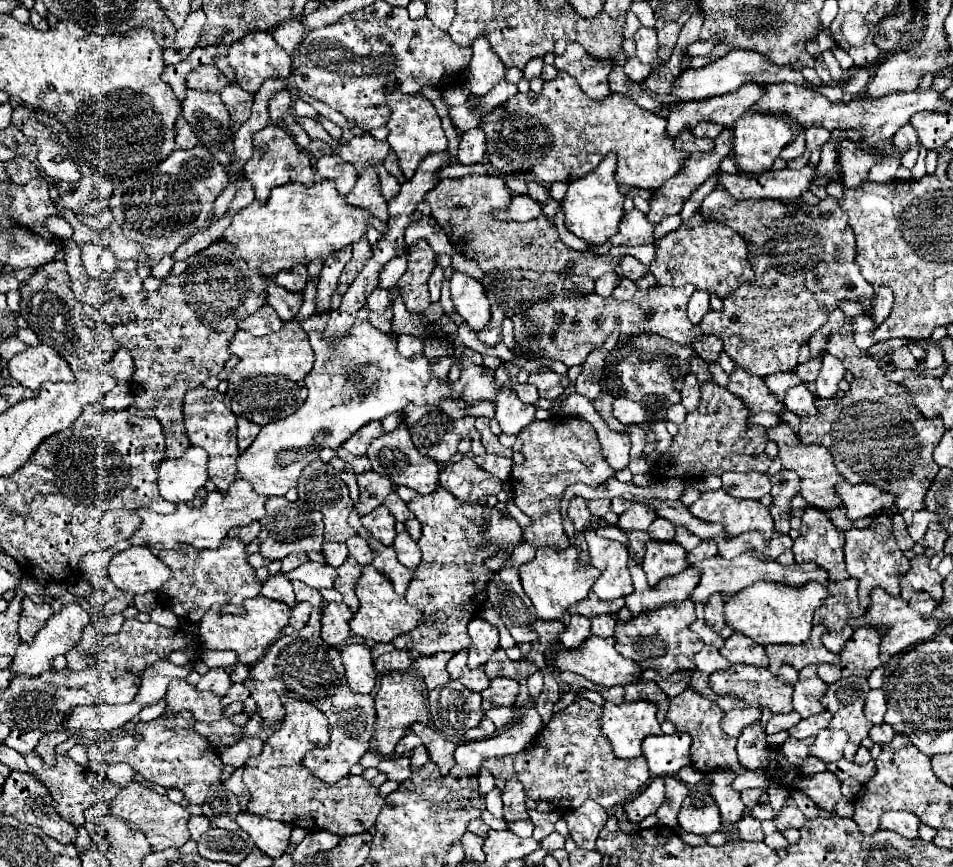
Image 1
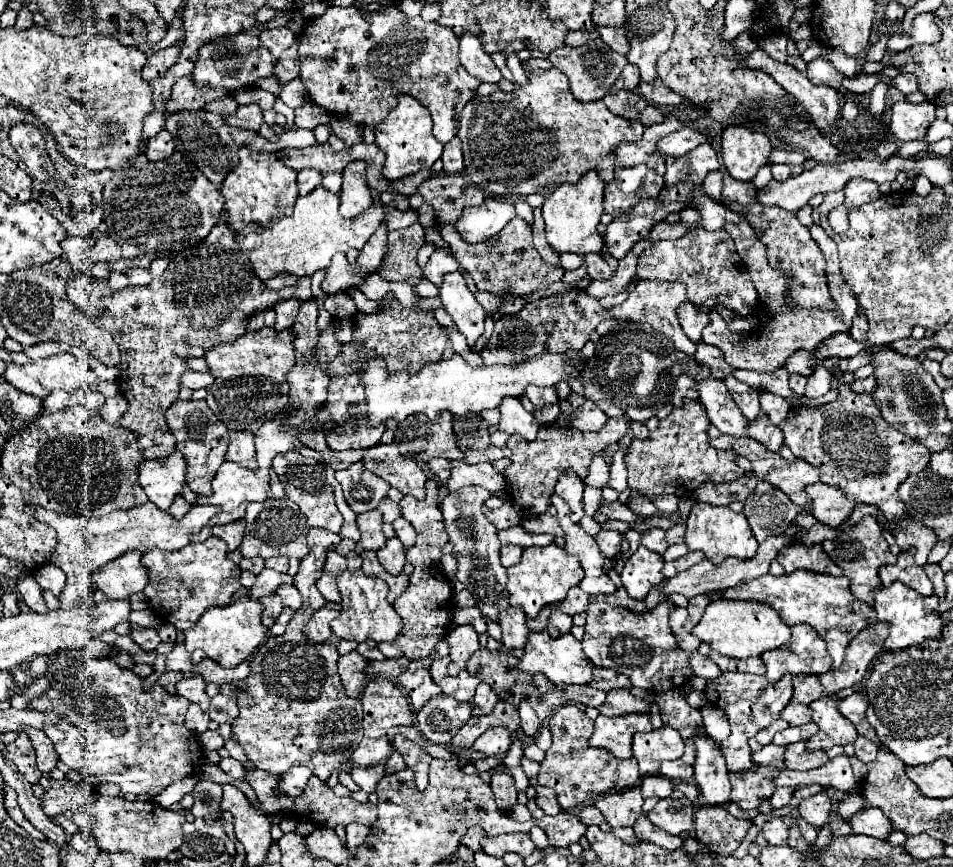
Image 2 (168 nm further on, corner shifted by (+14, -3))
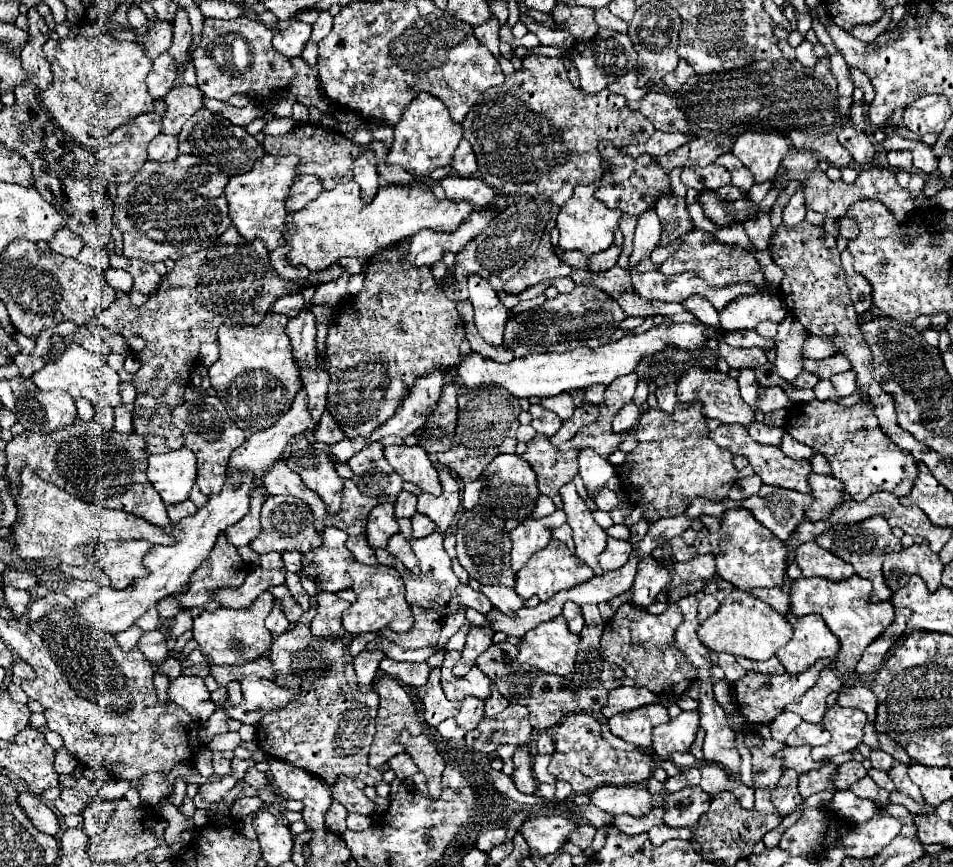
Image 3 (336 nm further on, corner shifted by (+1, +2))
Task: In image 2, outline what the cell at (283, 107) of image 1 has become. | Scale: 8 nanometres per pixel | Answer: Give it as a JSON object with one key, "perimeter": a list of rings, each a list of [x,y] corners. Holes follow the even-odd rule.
{"perimeter":[[[248,104],[248,106],[240,106],[236,114],[226,116],[226,122],[230,126],[240,126],[240,128],[248,128],[248,130],[258,130],[264,122],[262,116],[262,108],[258,104]]]}

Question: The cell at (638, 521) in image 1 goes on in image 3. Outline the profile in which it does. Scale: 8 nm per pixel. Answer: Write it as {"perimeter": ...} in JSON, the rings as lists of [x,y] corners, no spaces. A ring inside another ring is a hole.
{"perimeter":[[[609,537],[603,555],[599,555],[599,565],[603,567],[603,571],[615,571],[623,567],[623,563],[627,563],[631,551],[633,551],[633,545],[629,541],[619,541]]]}

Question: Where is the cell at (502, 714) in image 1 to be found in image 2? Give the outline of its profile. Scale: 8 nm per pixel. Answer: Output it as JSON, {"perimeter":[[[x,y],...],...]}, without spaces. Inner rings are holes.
{"perimeter":[[[498,724],[498,726],[492,726],[488,728],[476,742],[474,742],[474,750],[480,750],[488,756],[504,756],[510,748],[510,742],[512,742],[512,736],[508,732],[506,726]]]}

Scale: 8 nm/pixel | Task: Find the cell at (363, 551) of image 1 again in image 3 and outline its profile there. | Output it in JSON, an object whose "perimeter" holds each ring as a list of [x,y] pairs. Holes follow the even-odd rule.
{"perimeter":[[[365,535],[349,537],[345,545],[347,545],[347,549],[353,553],[353,557],[355,557],[359,563],[365,563],[365,565],[377,565],[375,551],[369,547],[369,543],[367,543]]]}

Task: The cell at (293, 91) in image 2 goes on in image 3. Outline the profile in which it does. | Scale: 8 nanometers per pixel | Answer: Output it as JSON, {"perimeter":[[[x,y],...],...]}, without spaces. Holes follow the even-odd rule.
{"perimeter":[[[309,39],[307,45],[305,45],[305,49],[303,49],[303,53],[301,53],[301,57],[303,57],[311,67],[317,67],[317,43],[313,43],[313,41]]]}

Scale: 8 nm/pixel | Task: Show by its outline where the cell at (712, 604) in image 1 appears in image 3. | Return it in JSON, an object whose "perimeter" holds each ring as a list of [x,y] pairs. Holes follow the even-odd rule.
{"perimeter":[[[705,595],[701,601],[699,601],[699,623],[703,623],[709,615],[713,615],[719,607],[719,601],[713,597],[713,595]]]}

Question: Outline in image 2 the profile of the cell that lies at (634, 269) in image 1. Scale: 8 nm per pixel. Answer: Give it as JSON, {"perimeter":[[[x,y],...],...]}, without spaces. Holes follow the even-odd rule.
{"perimeter":[[[586,254],[586,256],[584,256],[584,264],[588,266],[590,278],[610,280],[610,278],[614,276],[614,270],[606,264],[606,260],[604,260],[600,254]]]}

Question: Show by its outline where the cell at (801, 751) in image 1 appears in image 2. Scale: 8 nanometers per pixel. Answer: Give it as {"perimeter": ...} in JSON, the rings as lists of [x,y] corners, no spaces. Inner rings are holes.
{"perimeter":[[[766,744],[762,750],[758,752],[752,752],[752,760],[754,764],[760,764],[760,766],[770,766],[774,770],[784,770],[784,752],[786,748],[784,746],[776,746],[776,744]]]}

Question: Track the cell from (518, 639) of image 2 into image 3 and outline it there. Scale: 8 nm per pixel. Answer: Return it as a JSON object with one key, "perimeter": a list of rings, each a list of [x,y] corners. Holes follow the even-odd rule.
{"perimeter":[[[481,585],[479,591],[483,595],[487,595],[489,601],[493,603],[493,607],[497,607],[499,611],[503,611],[505,615],[515,615],[515,611],[519,611],[523,607],[523,599],[511,587],[503,587],[503,585]]]}

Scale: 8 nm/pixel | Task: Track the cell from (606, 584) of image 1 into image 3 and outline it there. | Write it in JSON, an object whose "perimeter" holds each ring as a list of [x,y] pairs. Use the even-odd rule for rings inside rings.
{"perimeter":[[[573,483],[563,485],[559,493],[563,499],[563,511],[567,513],[567,523],[573,529],[575,555],[581,561],[585,561],[595,571],[595,575],[601,575],[603,569],[599,567],[597,557],[603,553],[607,545],[607,533],[595,523],[589,507],[577,495],[577,489]]]}

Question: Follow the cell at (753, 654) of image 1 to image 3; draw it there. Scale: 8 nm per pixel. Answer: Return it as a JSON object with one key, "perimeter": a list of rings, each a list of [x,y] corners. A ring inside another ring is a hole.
{"perimeter":[[[737,657],[737,661],[747,671],[755,671],[755,673],[761,673],[761,675],[779,675],[779,673],[785,673],[785,669],[781,667],[781,663],[779,663],[777,657],[771,657],[767,661],[749,661],[745,657]]]}

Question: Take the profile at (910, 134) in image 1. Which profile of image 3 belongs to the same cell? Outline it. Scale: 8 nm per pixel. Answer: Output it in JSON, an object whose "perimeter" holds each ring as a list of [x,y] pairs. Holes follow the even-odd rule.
{"perimeter":[[[889,151],[887,153],[887,161],[895,169],[913,171],[913,159],[911,159],[911,153],[909,151]]]}

